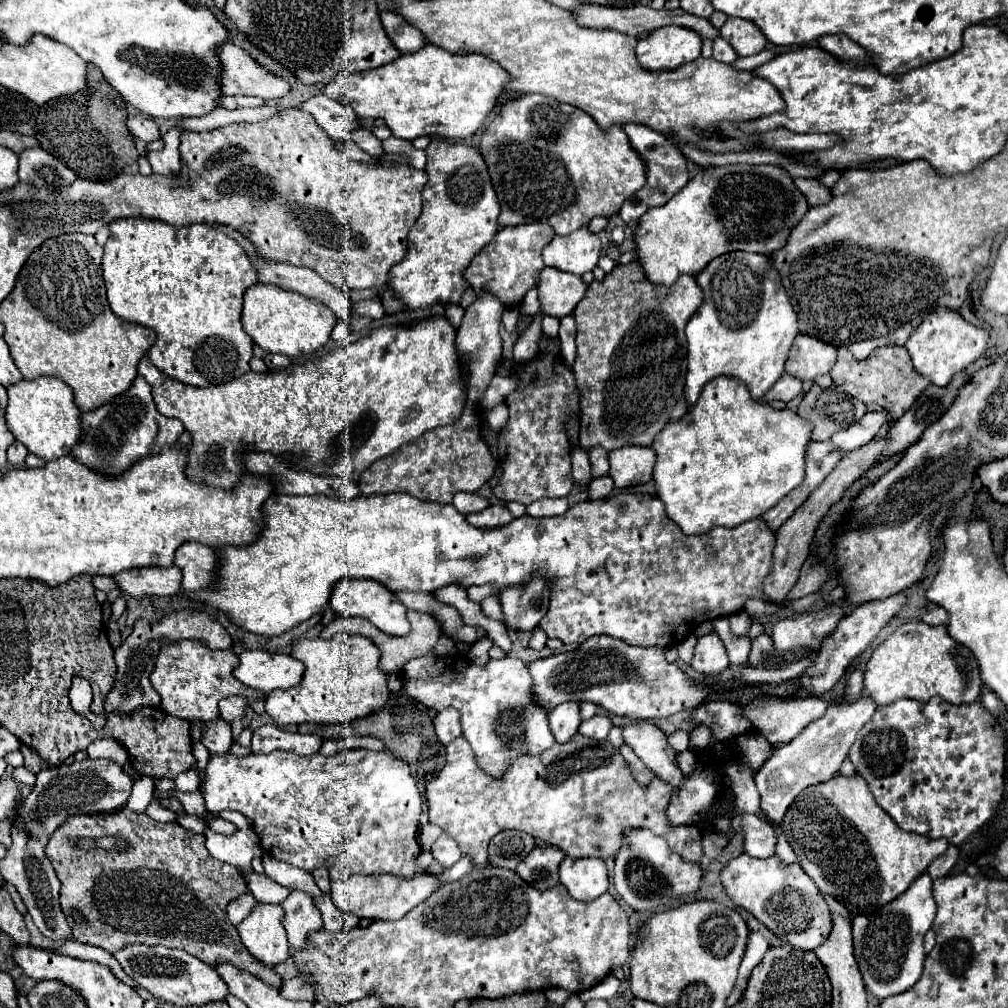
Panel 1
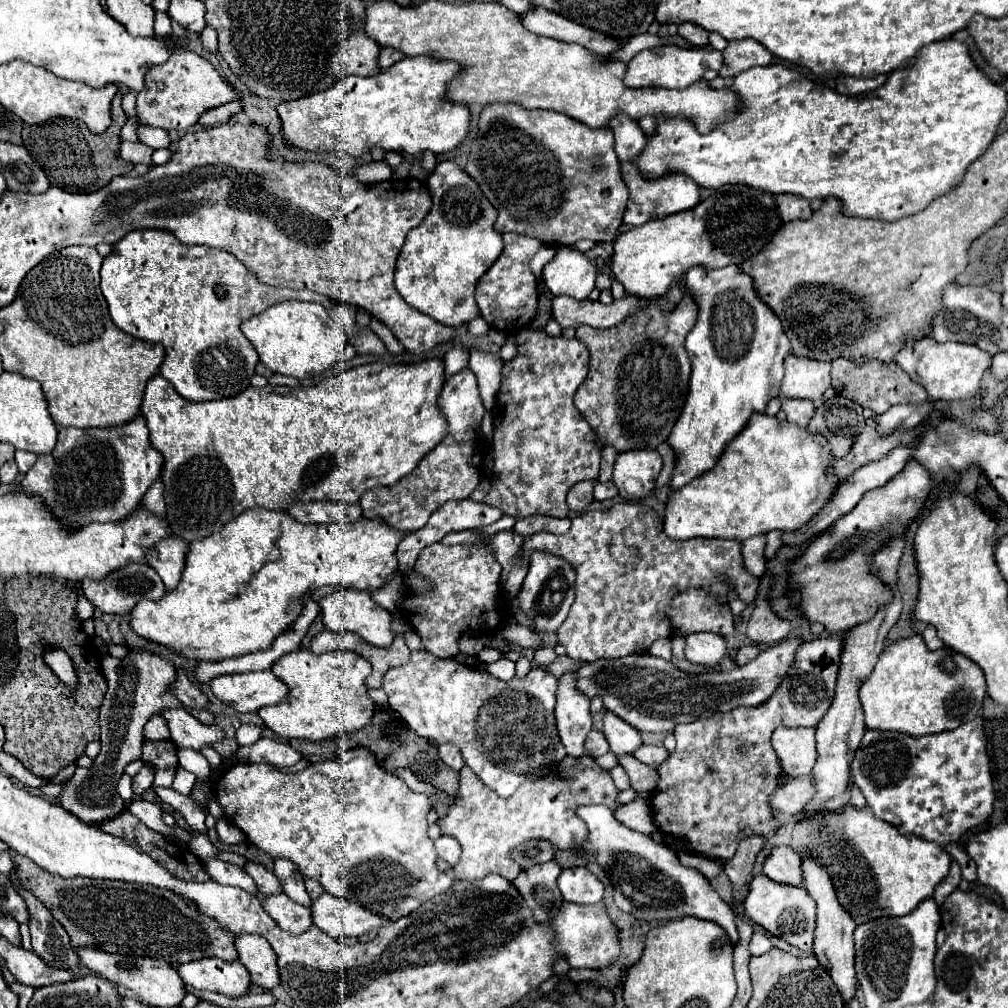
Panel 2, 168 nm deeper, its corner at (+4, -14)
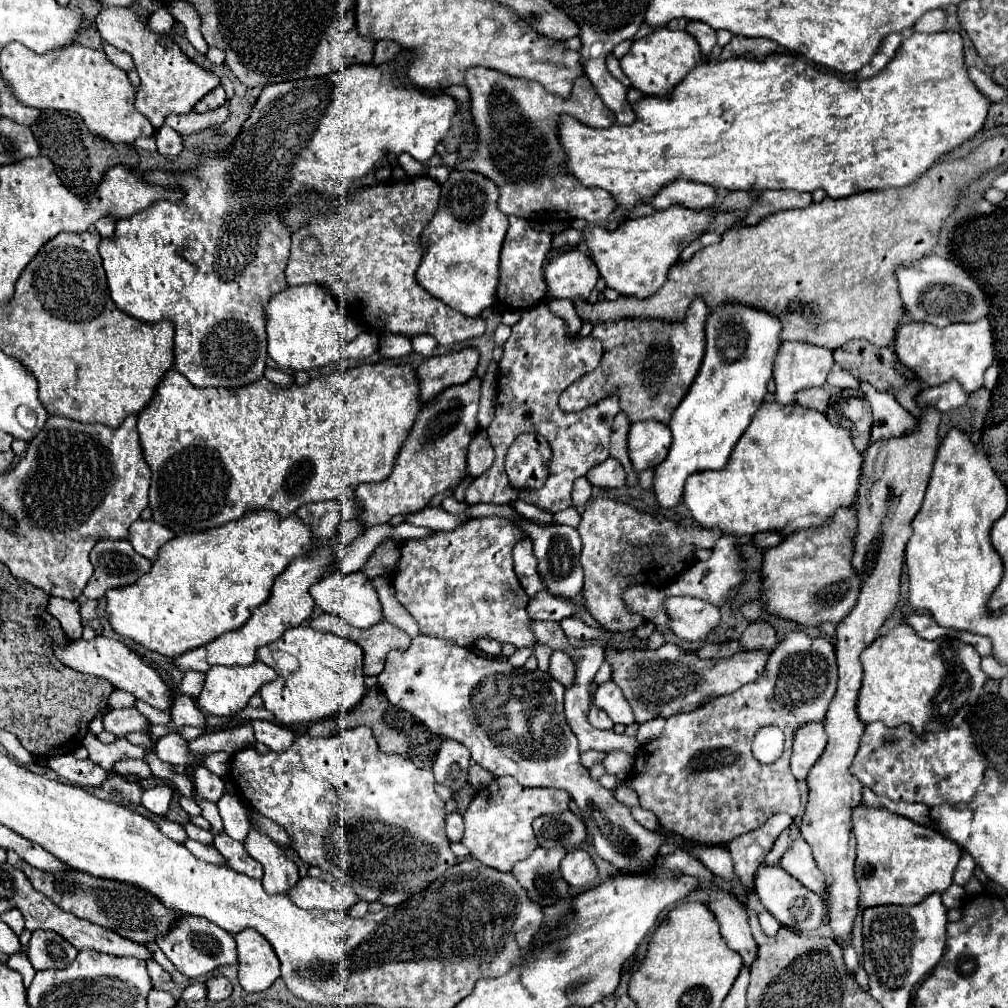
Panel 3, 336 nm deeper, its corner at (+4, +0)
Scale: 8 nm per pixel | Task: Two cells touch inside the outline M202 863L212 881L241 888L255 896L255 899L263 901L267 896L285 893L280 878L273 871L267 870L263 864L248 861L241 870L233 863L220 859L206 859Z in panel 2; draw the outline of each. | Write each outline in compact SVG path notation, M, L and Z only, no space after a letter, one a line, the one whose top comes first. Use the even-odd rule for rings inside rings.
M206 859L202 863L212 881L225 886L241 888L243 891L251 894L251 896L255 896L255 899L261 901L265 899L265 896L258 890L254 880L251 879L251 876L243 869L241 870L241 868L234 866L233 863L223 862L220 859Z
M248 861L243 870L251 876L263 896L285 893L285 887L280 878L273 871L267 870L263 864Z

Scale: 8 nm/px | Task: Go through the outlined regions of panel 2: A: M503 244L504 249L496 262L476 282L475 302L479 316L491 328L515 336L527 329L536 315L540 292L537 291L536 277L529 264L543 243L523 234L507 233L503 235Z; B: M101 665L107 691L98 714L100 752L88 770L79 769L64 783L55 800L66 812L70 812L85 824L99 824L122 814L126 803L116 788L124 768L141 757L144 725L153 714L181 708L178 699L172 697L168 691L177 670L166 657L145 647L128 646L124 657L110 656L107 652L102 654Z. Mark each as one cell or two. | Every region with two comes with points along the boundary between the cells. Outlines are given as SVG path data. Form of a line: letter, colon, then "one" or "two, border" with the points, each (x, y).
A: one
B: one

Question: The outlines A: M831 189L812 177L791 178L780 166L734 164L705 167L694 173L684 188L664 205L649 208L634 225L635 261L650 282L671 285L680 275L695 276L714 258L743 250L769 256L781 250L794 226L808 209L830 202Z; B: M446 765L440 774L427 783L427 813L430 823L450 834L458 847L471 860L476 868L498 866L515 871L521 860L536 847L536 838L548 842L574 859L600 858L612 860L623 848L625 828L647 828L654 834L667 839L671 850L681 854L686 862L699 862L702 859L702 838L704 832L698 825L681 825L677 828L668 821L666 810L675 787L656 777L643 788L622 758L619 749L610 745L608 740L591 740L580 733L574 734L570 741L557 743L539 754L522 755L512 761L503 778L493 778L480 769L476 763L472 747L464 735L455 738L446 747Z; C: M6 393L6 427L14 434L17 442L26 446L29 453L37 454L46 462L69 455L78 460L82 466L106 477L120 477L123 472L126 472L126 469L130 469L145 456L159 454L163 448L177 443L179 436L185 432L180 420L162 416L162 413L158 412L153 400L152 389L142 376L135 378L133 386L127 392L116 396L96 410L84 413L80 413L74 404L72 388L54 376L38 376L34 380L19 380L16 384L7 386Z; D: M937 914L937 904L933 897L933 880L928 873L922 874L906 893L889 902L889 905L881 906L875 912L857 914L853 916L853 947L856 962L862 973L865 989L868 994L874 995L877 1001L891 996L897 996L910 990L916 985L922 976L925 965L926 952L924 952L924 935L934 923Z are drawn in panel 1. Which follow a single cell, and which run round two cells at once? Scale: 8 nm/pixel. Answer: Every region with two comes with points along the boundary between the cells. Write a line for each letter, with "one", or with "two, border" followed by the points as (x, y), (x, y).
A: two, border (793, 179), (793, 185), (810, 206)
B: two, border (534, 838), (519, 829), (500, 831), (486, 849), (489, 864)
C: two, border (81, 413), (78, 418), (79, 438), (69, 450), (69, 454)
D: one

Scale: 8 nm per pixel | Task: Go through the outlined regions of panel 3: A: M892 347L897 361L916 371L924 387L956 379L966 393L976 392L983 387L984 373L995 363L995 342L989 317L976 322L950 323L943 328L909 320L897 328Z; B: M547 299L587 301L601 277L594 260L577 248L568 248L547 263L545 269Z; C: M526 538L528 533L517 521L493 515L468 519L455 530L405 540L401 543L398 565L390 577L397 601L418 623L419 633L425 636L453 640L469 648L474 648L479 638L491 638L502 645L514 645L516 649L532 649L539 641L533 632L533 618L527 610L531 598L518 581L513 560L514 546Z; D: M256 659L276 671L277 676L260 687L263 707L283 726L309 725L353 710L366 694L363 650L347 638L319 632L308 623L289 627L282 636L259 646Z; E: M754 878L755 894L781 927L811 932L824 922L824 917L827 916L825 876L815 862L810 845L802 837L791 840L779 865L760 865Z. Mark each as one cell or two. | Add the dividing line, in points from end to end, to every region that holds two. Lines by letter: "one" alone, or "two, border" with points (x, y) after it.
A: one
B: one
C: one
D: one
E: two, border (779, 864), (802, 884), (825, 901)

